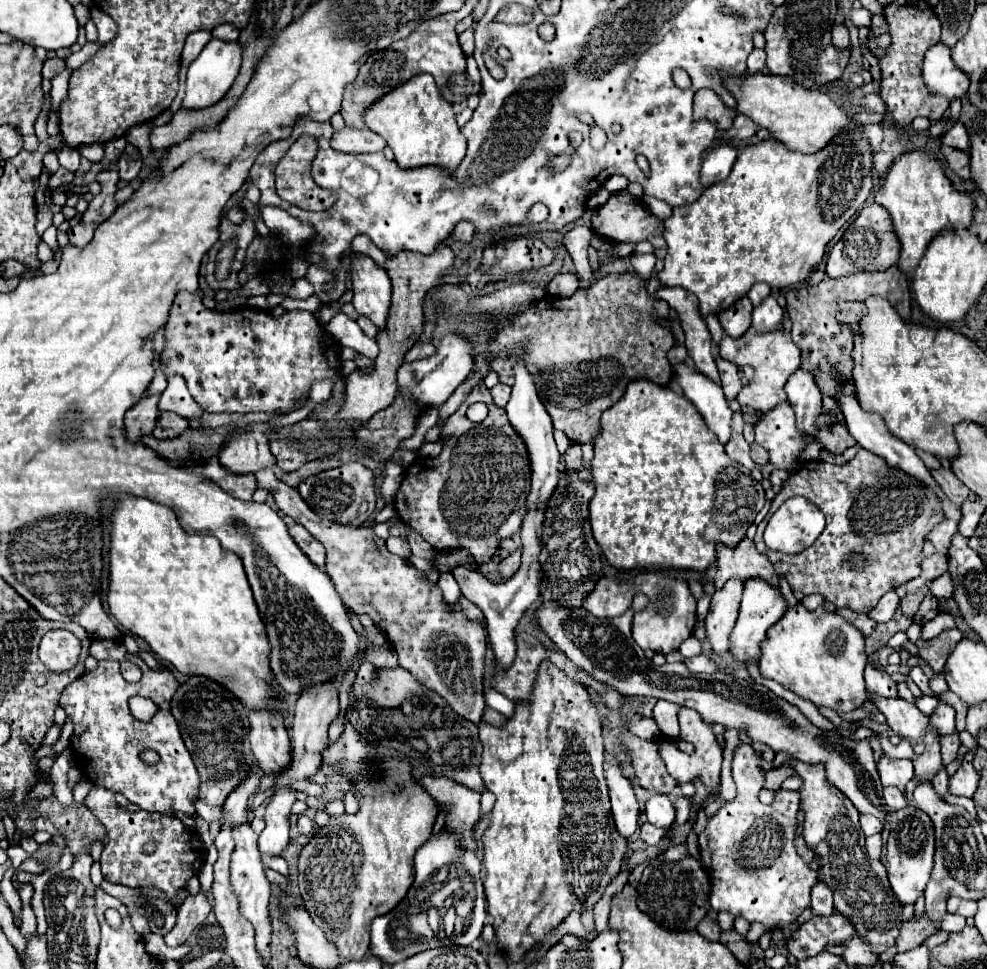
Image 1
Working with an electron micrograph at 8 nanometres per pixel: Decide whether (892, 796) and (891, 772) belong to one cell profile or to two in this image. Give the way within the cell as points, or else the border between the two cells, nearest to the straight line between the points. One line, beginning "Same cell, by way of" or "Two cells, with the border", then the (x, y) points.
Two cells, with the border (885, 787), (892, 785), (898, 787), (901, 791), (904, 792)

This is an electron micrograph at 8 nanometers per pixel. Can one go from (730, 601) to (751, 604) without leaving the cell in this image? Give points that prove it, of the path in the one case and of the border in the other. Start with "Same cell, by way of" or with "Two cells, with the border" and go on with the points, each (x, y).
Two cells, with the border (729, 651), (730, 634), (732, 633), (732, 630), (734, 629), (734, 626), (736, 625), (738, 619), (745, 581)

